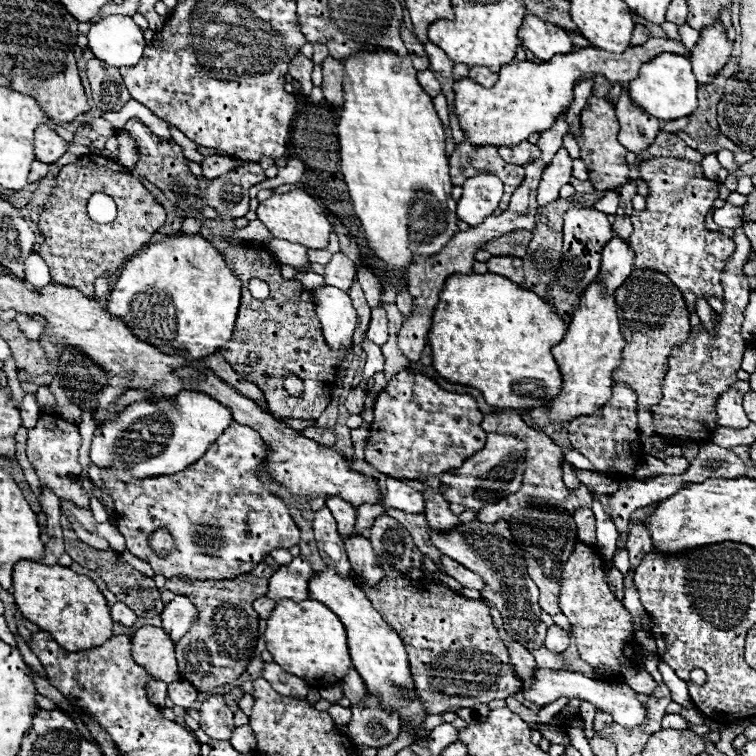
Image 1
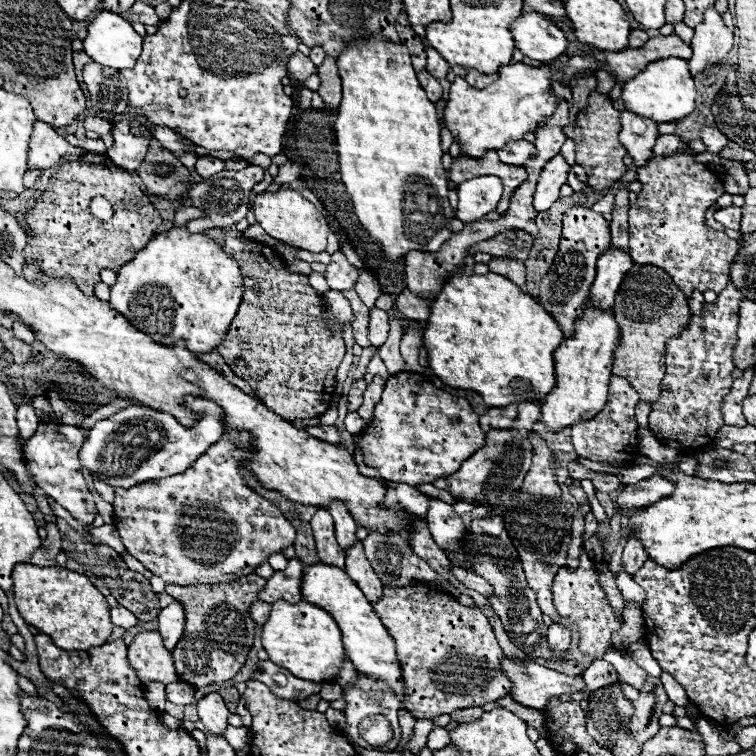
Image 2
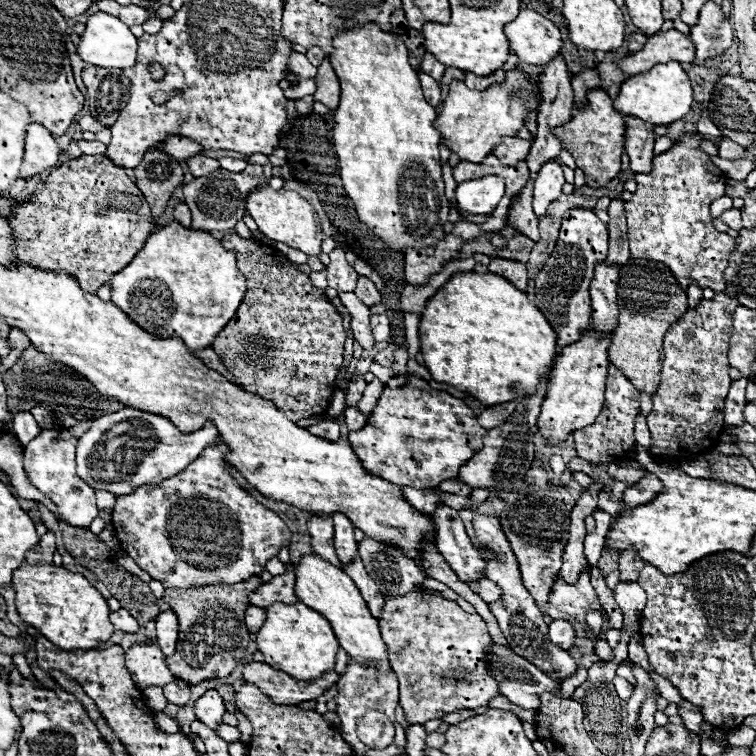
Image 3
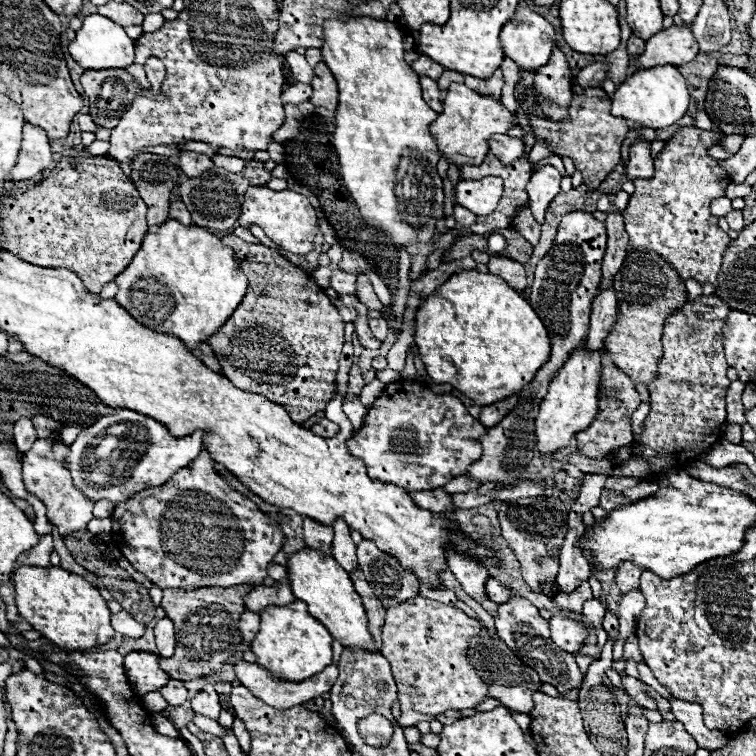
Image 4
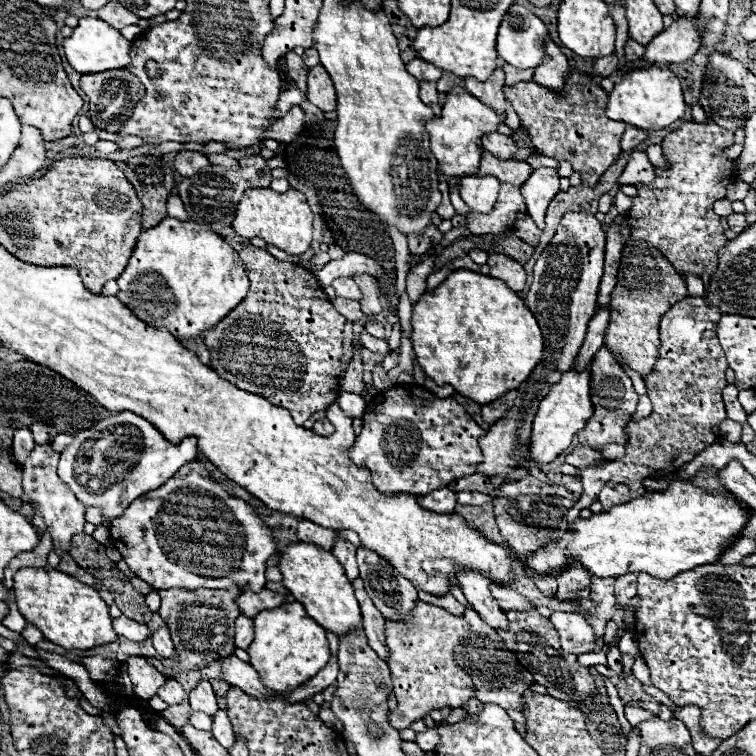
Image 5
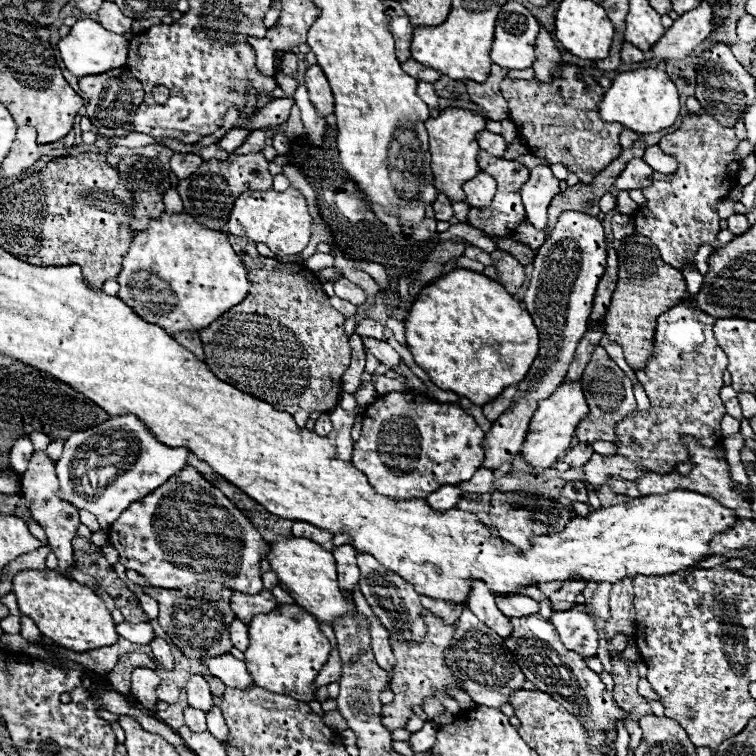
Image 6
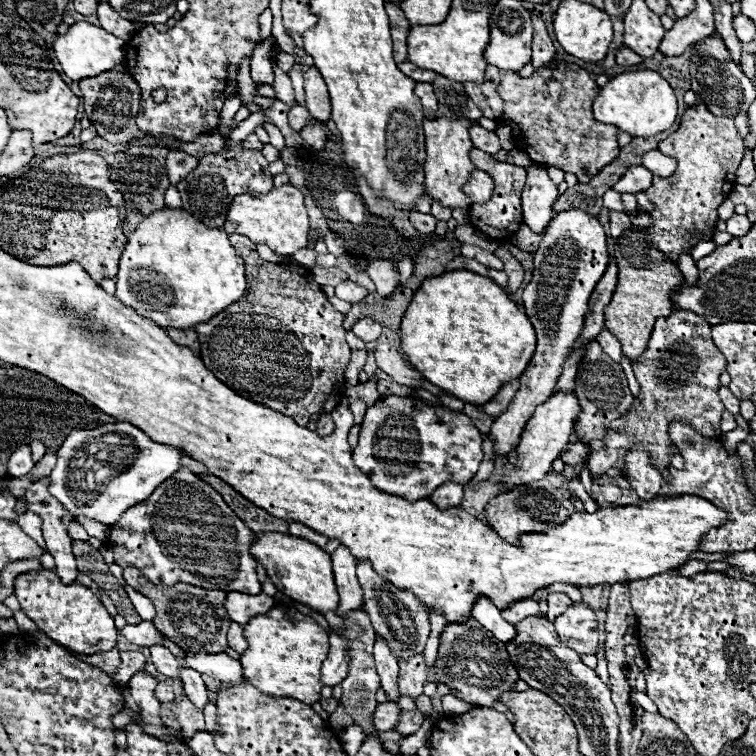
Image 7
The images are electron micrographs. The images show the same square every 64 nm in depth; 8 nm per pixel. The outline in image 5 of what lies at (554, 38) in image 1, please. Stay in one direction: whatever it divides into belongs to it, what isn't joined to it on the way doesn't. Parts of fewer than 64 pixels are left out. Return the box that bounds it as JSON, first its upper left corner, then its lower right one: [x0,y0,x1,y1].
[498,4,548,68]

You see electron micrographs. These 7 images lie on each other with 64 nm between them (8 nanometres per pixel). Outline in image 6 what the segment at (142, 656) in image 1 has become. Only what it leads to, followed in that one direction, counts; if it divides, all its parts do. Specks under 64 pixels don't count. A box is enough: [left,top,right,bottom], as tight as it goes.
[132,668,162,710]

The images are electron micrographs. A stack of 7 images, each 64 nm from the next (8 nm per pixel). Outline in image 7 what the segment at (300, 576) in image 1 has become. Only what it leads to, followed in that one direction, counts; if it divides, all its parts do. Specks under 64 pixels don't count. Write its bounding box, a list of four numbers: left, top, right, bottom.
[224,592,274,626]

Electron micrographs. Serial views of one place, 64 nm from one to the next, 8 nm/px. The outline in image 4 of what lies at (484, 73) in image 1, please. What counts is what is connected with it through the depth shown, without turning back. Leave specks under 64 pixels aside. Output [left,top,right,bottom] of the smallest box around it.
[464,70,504,98]

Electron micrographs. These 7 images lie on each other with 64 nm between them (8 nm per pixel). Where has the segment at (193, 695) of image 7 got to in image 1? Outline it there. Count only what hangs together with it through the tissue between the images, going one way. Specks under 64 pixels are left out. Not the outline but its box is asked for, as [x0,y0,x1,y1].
[200,696,234,740]

